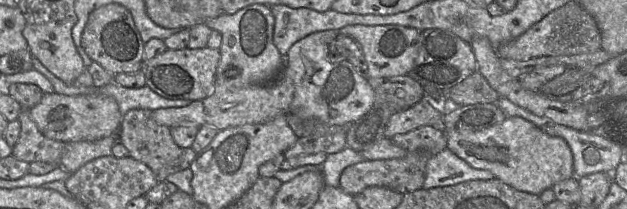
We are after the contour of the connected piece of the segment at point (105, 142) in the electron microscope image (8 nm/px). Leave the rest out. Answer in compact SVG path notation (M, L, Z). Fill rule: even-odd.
M113 134L94 141L67 142L59 165L72 174L96 158L112 155L112 147L117 141L118 135Z

